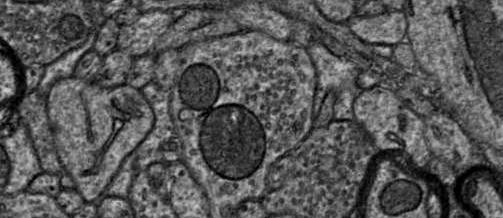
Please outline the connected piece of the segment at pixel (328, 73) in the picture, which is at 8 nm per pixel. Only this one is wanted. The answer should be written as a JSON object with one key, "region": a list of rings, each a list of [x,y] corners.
{"region":[[[322,42],[307,48],[307,52],[317,75],[313,120],[318,116],[326,94],[334,91],[337,99],[333,119],[354,121],[353,104],[360,91],[357,79],[361,70],[354,63],[334,55]]]}

